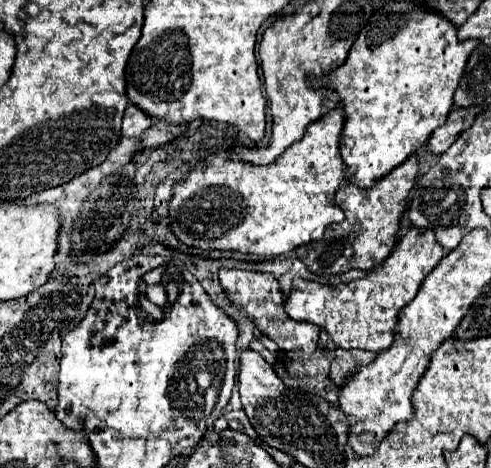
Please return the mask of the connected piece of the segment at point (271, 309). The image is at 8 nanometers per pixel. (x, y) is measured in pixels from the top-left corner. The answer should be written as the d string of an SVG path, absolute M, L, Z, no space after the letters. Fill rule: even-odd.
M221 268L219 282L221 282L229 302L239 306L247 314L247 318L259 328L259 332L265 334L267 338L271 338L279 346L279 350L285 350L285 352L295 350L295 352L305 352L305 354L315 352L321 328L317 328L315 324L307 324L307 322L295 322L287 316L285 298L279 290L279 282L275 280L273 274Z

